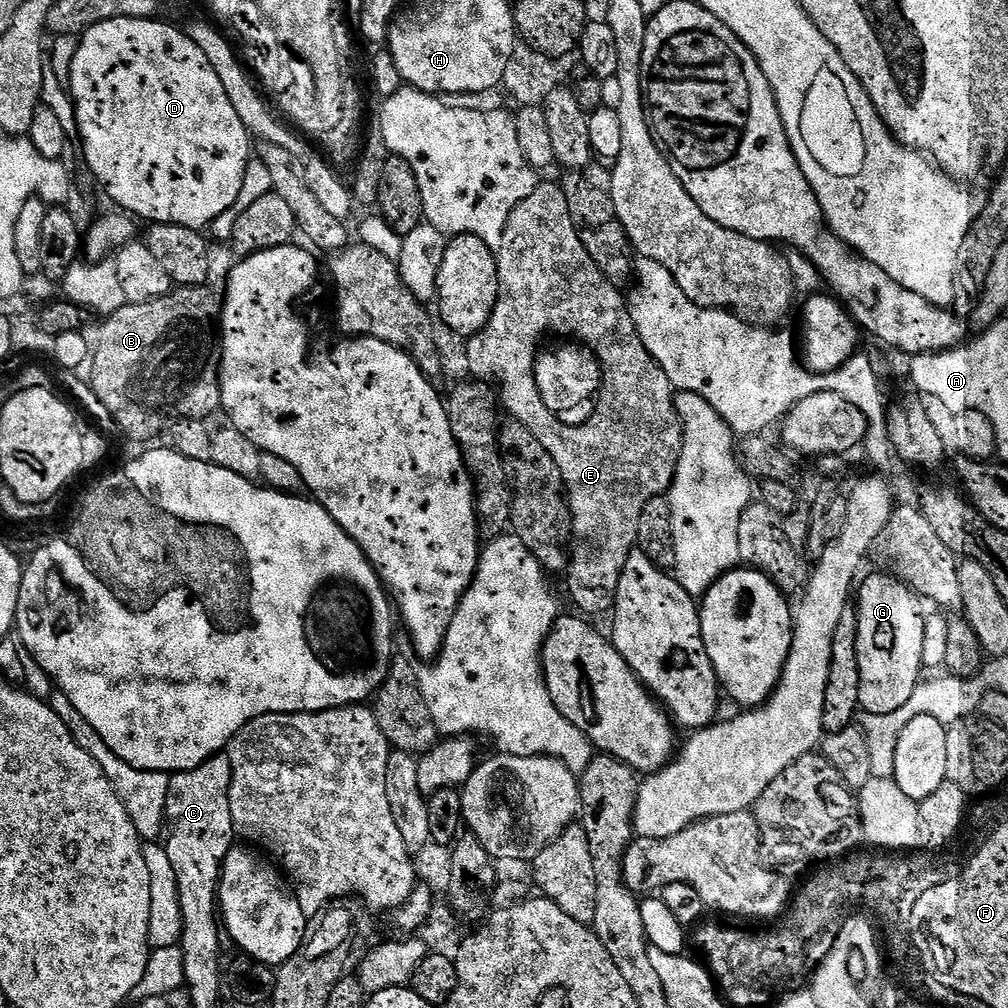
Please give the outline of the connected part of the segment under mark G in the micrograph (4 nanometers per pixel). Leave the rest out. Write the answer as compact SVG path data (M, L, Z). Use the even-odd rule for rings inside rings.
M871 574L858 584L858 591L854 596L856 602L856 617L854 623L857 626L857 674L859 683L856 686L858 704L865 713L874 715L890 714L898 710L908 698L908 693L914 684L914 676L910 672L910 653L908 649L912 645L912 628L915 627L914 615L918 612L913 593L893 578L883 574Z

